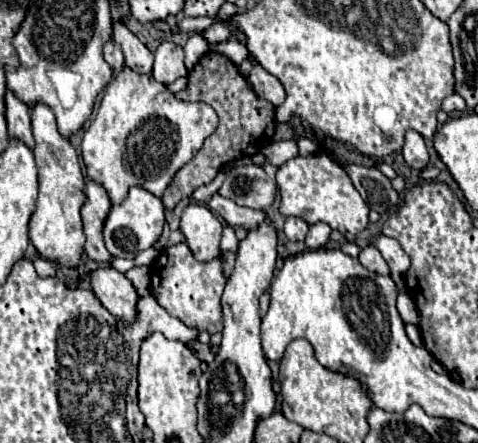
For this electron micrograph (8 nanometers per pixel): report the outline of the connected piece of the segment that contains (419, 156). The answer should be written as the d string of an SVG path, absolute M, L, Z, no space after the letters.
M406 131L406 143L402 147L402 155L410 167L424 169L428 165L428 149L422 135L418 135L416 131Z

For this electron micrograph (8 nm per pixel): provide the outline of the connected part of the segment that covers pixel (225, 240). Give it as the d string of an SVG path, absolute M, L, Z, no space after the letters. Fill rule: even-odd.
M224 223L224 231L222 231L222 243L220 243L220 251L238 251L238 237L234 235L234 229L230 225Z

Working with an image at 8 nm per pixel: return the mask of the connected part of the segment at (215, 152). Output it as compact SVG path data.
M212 51L206 53L198 61L198 65L188 73L188 87L176 93L176 97L182 101L202 101L212 105L212 109L220 115L220 127L214 131L214 135L210 135L204 141L202 151L198 151L194 159L176 173L176 177L164 191L162 203L168 211L172 211L180 199L190 197L194 189L208 185L226 163L236 161L240 157L256 155L262 147L266 147L272 141L276 129L276 119L274 119L276 107L250 91L246 79L240 75L236 65L228 57Z

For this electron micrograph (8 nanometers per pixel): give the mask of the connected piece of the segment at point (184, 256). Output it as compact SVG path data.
M186 243L164 249L150 265L150 289L158 305L164 307L172 317L178 317L186 327L208 331L210 335L222 331L220 295L224 291L224 285L226 277L220 258L209 262L196 261Z

